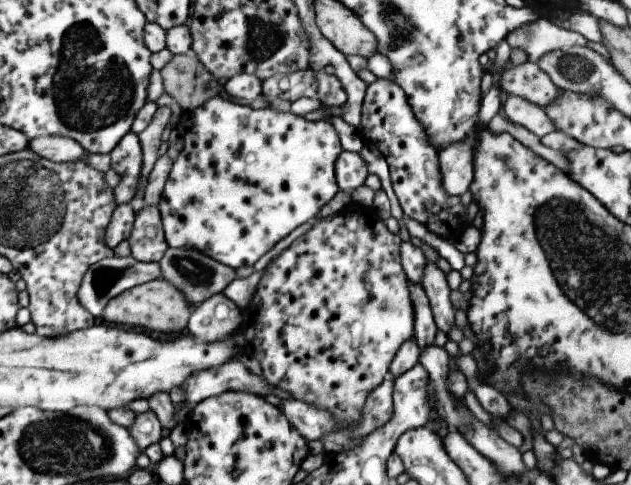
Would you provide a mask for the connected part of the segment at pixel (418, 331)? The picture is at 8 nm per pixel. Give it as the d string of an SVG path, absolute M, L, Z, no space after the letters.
M418 282L408 283L408 294L412 301L412 312L414 312L413 322L413 338L418 344L418 348L426 348L428 344L433 344L436 336L436 326L434 324L433 316L431 314L429 302L424 290Z

